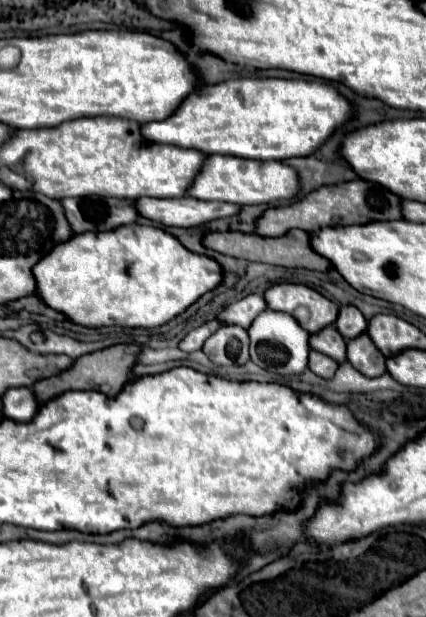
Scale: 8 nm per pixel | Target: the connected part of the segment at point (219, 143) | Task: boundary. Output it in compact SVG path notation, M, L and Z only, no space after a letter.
M238 78L194 90L180 102L172 116L162 122L140 126L142 138L150 142L192 148L204 154L228 154L250 160L284 160L292 156L312 154L336 128L352 114L352 106L332 86L310 80L280 80L280 78Z

